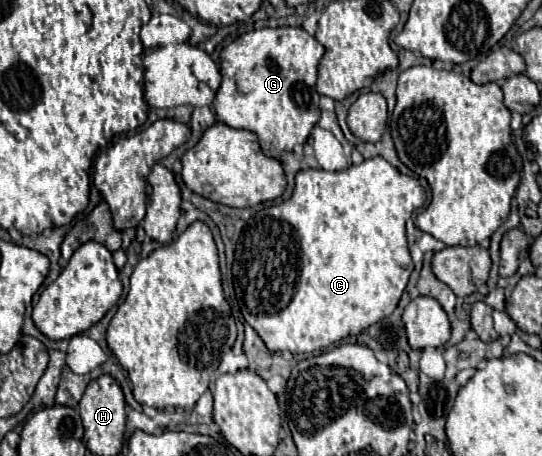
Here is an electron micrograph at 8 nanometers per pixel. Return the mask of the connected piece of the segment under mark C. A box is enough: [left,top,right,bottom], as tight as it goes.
[233,156,425,354]

